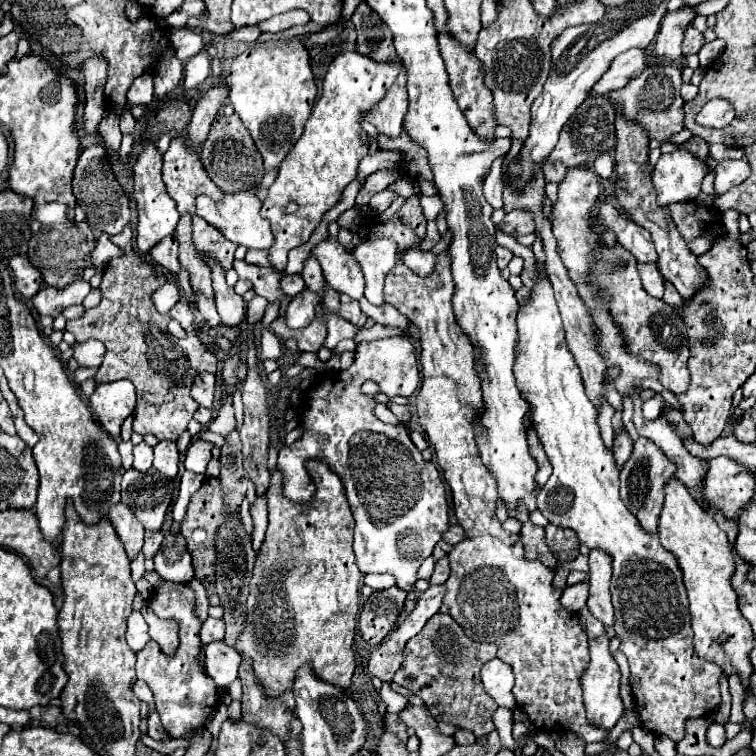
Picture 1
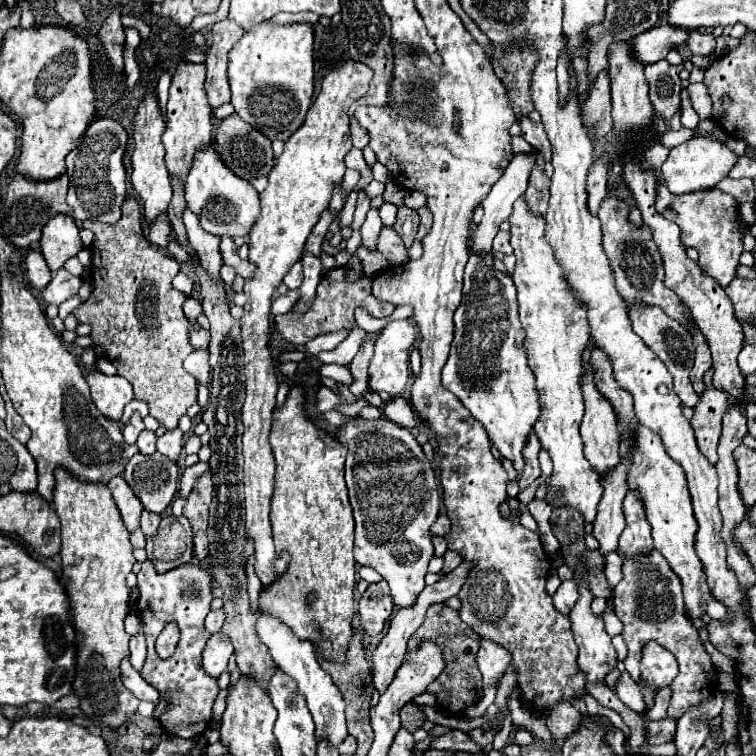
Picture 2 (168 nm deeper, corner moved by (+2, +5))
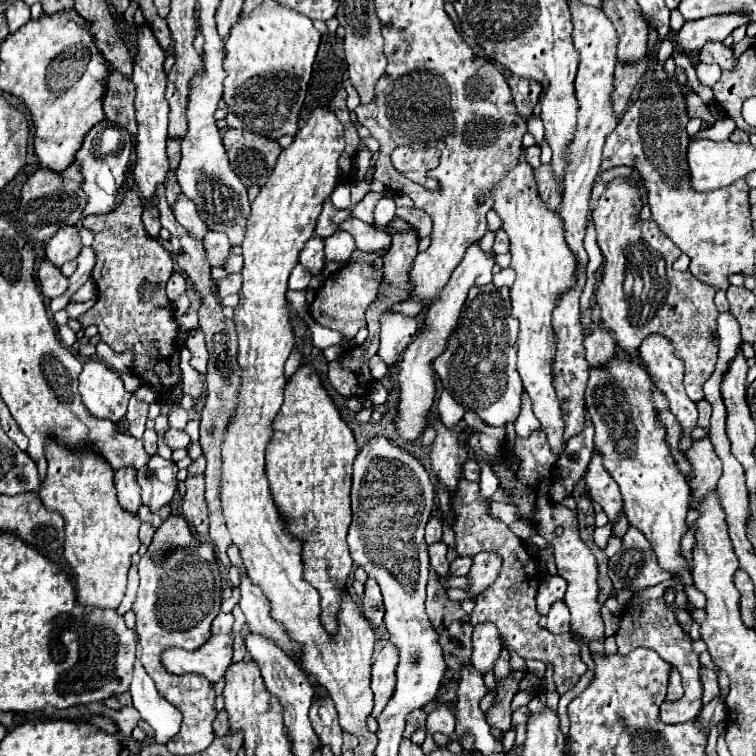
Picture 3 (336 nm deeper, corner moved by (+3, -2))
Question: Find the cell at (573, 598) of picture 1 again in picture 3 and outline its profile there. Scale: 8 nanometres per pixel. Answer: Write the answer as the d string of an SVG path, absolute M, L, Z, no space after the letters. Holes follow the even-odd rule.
M563 601L553 603L549 615L547 615L547 629L551 633L569 633L569 609L565 607Z

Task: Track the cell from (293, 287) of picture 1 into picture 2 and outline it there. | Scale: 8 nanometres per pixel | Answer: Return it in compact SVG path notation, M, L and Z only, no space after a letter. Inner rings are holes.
M296 262L296 264L288 270L288 274L284 276L284 284L286 284L290 290L296 290L296 288L302 284L302 264L300 264L300 262Z

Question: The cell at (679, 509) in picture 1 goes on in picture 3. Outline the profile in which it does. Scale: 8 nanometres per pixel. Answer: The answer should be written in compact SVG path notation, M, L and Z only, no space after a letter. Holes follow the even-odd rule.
M621 355L613 357L613 363L605 363L605 367L589 367L589 383L585 391L587 411L591 417L591 423L595 427L595 451L601 451L605 469L609 475L617 481L621 487L621 495L625 501L625 515L633 527L643 531L643 535L651 541L653 551L657 555L659 565L665 571L677 573L685 583L693 583L693 577L687 569L687 561L679 555L679 541L683 533L687 531L685 517L689 511L689 499L691 489L681 475L679 467L675 465L675 459L671 455L669 443L665 441L665 427L657 419L657 409L653 407L651 399L651 379L645 373L643 367L637 367L629 363L627 359L621 359Z

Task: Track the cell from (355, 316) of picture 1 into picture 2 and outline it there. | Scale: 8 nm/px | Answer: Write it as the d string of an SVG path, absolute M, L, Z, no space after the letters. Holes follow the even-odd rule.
M332 268L332 270L328 270L322 276L322 280L318 284L312 308L306 314L290 314L290 312L278 314L278 316L274 316L274 326L278 328L278 332L288 342L292 342L292 344L306 344L306 342L314 340L320 334L336 332L336 330L342 330L342 328L352 328L356 324L354 322L354 308L356 306L364 306L374 318L386 318L386 316L390 316L394 312L392 304L376 300L372 296L372 292L370 292L370 278L362 276L358 282L348 284L344 280L344 270L342 268Z

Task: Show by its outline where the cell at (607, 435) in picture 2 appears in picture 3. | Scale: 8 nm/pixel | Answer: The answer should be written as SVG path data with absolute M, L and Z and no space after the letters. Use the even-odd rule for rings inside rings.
M593 453L593 459L589 463L585 481L587 481L589 489L591 489L593 501L603 507L609 521L613 523L613 519L617 519L617 515L623 513L623 503L621 503L621 493L619 493L619 487L617 487L615 479L603 467L601 455Z

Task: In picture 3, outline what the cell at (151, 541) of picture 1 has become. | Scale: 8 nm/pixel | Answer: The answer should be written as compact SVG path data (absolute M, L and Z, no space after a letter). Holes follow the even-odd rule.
M167 505L167 507L161 507L161 511L149 511L149 507L139 507L139 511L137 511L137 515L141 517L141 521L145 521L145 523L151 523L155 529L169 517L169 513L171 513L171 507Z

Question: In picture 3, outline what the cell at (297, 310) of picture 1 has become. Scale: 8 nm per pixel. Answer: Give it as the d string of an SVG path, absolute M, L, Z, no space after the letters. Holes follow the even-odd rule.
M311 237L303 251L301 251L301 257L299 257L299 263L303 267L307 267L313 275L323 275L323 259L325 259L325 243L321 237Z

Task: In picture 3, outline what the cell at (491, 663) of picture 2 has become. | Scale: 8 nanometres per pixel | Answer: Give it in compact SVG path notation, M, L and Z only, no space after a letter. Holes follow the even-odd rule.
M479 623L473 627L473 655L471 663L477 671L485 673L487 669L493 669L497 657L499 657L501 645L499 645L499 631L491 623Z

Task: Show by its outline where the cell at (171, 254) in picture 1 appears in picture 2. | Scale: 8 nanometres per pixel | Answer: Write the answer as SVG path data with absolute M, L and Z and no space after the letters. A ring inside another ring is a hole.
M160 214L156 218L156 222L150 226L150 232L148 232L148 240L152 244L156 244L158 248L168 248L168 238L172 234L172 226L170 226L170 220L166 220L166 214Z

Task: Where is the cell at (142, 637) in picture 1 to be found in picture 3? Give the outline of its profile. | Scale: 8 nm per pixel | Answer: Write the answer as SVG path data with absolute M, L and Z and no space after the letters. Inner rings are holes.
M135 661L131 695L133 707L141 713L141 719L145 719L153 727L155 743L167 743L177 735L181 727L181 711L177 711L177 707L173 707L157 693L153 679L143 671L141 661Z

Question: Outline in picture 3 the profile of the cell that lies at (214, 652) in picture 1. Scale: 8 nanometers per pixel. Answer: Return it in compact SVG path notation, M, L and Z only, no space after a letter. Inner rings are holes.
M211 635L199 649L185 651L185 649L165 649L161 653L161 663L167 673L171 675L185 675L197 673L207 677L211 683L217 683L233 657L233 639L229 635Z

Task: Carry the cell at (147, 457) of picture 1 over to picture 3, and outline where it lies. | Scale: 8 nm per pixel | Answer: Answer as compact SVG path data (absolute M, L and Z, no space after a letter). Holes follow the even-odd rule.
M147 429L143 433L143 445L145 445L145 451L149 455L155 455L157 453L157 433L153 429Z

